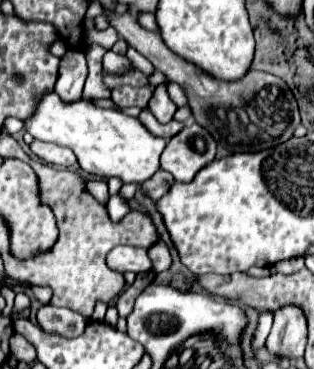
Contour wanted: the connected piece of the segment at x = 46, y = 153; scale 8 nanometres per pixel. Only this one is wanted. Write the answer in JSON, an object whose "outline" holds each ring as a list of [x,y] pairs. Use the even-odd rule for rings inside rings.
{"outline":[[[34,140],[30,144],[30,150],[32,150],[32,154],[36,154],[40,160],[44,160],[48,164],[56,164],[56,166],[64,166],[64,168],[72,168],[76,164],[74,152],[64,146],[58,146],[58,144]]]}

